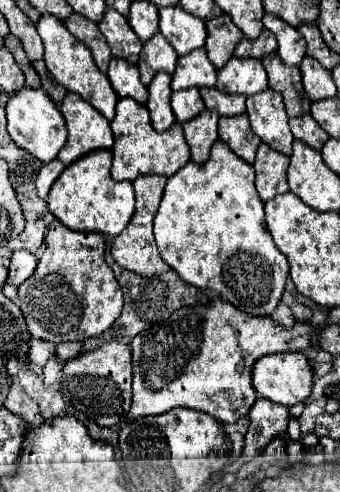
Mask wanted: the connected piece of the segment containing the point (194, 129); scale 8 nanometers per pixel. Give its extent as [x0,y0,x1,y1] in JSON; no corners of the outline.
[183,109,217,163]

